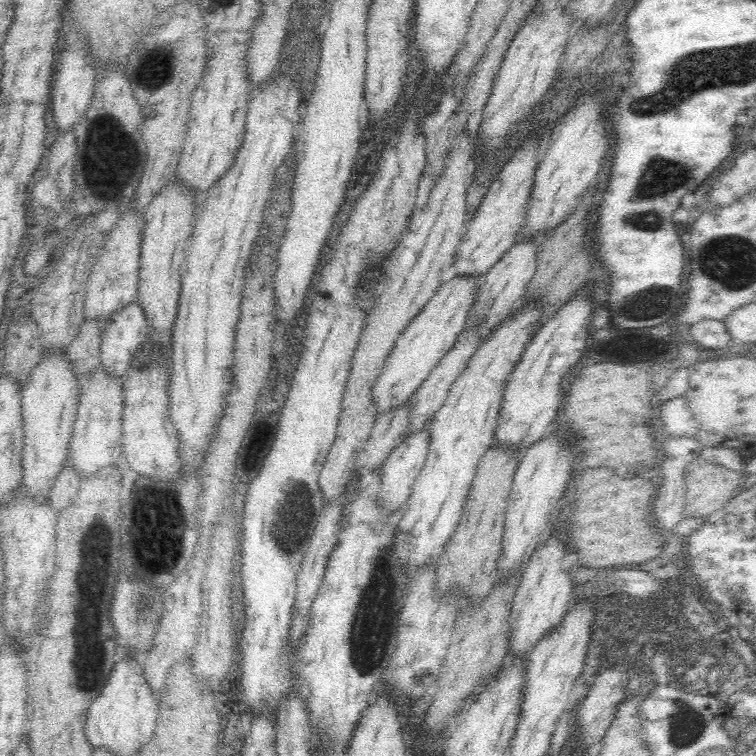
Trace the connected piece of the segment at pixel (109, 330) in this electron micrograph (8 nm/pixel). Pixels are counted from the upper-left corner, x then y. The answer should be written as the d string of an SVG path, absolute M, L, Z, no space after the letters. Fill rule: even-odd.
M133 300L102 323L101 367L121 379L145 340L149 327L138 300Z

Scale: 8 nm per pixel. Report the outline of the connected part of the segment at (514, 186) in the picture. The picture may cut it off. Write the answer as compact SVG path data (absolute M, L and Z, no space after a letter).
M536 138L522 143L510 161L497 174L490 188L484 190L486 194L476 214L466 224L453 258L453 266L456 270L455 278L477 280L476 291L479 289L479 281L488 275L492 267L516 243L516 232L520 230L520 224L524 222L524 212L526 212L526 204L530 198L532 178L534 178L541 149Z

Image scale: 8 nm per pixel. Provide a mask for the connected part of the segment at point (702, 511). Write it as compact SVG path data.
M702 460L692 462L692 470L686 468L684 474L684 484L686 484L686 502L684 502L684 518L700 518L705 520L713 512L724 508L730 499L735 497L741 486L741 476L739 471L733 471L726 467L708 464L696 466L696 464L706 464Z

